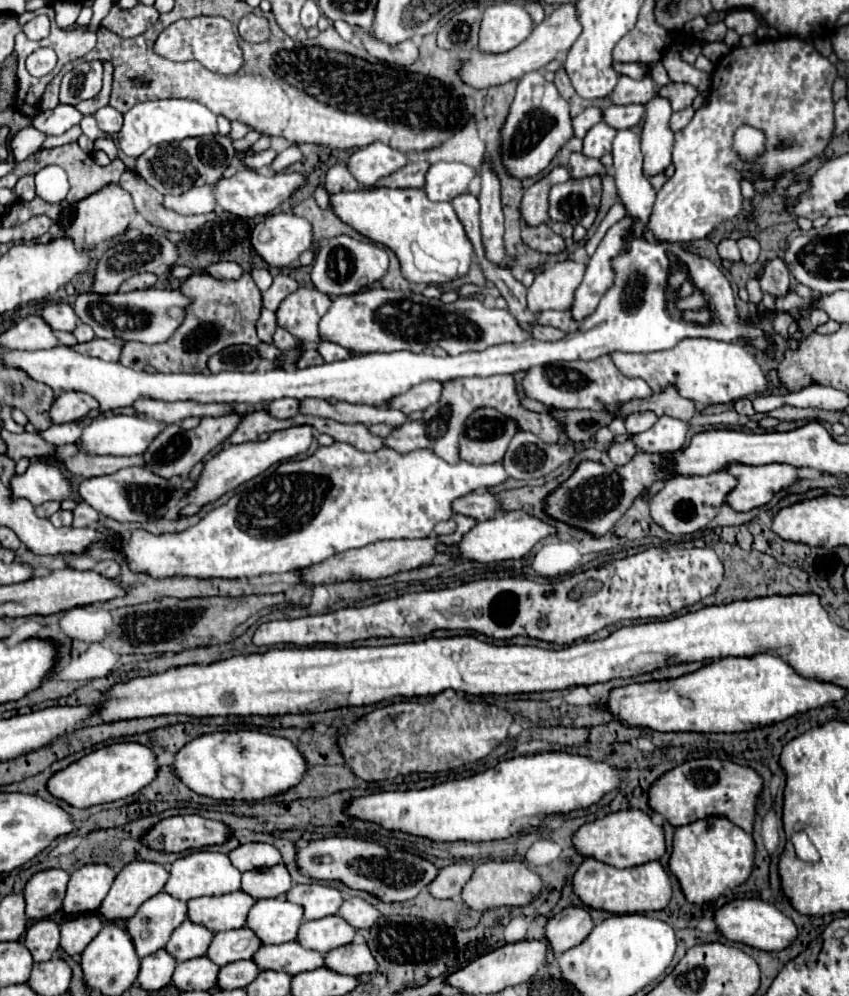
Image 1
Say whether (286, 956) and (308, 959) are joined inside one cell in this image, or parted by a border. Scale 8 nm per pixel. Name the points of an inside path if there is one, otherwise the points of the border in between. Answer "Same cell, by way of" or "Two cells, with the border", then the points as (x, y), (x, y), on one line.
Same cell, by way of (297, 960)

